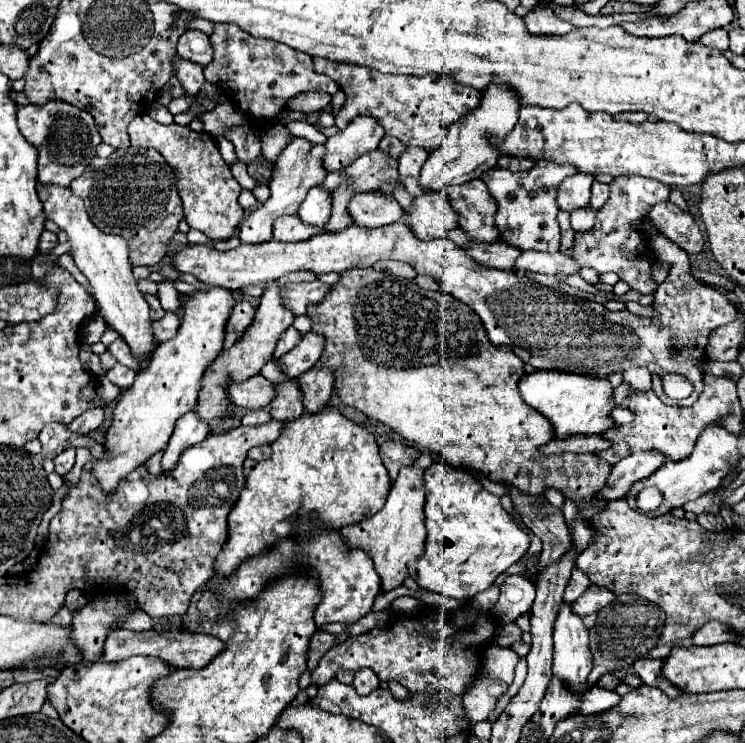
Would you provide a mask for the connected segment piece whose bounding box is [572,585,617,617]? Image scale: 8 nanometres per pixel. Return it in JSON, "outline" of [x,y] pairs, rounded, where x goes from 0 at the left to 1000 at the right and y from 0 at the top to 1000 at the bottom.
{"outline":[[[789,787],[789,793],[768,812],[768,822],[776,825],[779,830],[784,830],[805,822],[811,814],[816,814],[827,803],[826,798],[819,798],[819,793],[805,793],[803,787]]]}

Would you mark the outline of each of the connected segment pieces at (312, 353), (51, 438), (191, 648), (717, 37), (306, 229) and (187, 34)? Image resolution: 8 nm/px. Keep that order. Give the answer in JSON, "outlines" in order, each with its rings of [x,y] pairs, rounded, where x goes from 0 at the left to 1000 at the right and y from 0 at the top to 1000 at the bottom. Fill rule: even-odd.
{"outlines":[[[[413,445],[405,459],[376,483],[376,497],[387,507],[400,507],[413,499],[435,472],[435,451]]],[[[81,569],[62,572],[54,580],[51,591],[56,596],[56,612],[62,612],[62,615],[75,615],[78,610],[83,610],[91,602],[118,602],[129,620],[137,618],[137,612],[142,610],[142,604],[132,594],[126,594],[123,588],[97,583],[97,580],[91,580],[89,572],[81,572]]],[[[148,847],[142,865],[140,865],[140,890],[164,890],[177,882],[207,882],[220,887],[223,892],[234,898],[250,898],[250,900],[271,900],[279,895],[290,882],[295,882],[303,873],[303,868],[277,852],[252,852],[252,849],[172,849],[172,847]]],[[[956,39],[945,50],[937,52],[948,63],[961,63],[961,66],[977,66],[977,42],[974,39]]],[[[384,289],[384,292],[373,292],[368,297],[368,324],[381,324],[381,327],[400,327],[400,324],[411,324],[419,316],[427,314],[424,306],[408,303],[400,292],[395,289]]],[[[252,39],[244,44],[242,55],[239,55],[239,63],[236,63],[239,74],[244,79],[252,79],[252,82],[260,82],[266,87],[279,87],[285,82],[285,61],[282,61],[282,50],[271,42],[260,42],[260,39]]]]}

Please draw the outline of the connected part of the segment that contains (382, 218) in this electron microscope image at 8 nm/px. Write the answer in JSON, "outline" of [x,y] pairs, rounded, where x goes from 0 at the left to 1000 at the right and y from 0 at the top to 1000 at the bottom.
{"outline":[[[481,260],[467,273],[467,289],[481,306],[515,306],[540,295],[542,284],[529,265],[510,260]]]}

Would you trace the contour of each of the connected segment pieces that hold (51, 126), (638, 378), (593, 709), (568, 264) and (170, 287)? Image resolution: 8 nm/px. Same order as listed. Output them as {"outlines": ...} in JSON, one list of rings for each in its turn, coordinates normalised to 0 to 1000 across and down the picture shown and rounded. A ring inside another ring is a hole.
{"outlines":[[[[67,133],[59,141],[24,141],[24,171],[27,179],[51,201],[51,244],[54,246],[72,246],[72,249],[83,249],[91,252],[97,241],[107,238],[113,233],[113,227],[121,222],[121,217],[129,211],[129,198],[137,192],[132,171],[126,166],[126,157],[118,155],[118,149],[107,149],[99,141],[91,141],[86,136],[75,136]]],[[[848,494],[840,499],[838,513],[843,513],[848,518],[848,524],[854,524],[854,526],[867,526],[872,521],[872,502],[870,502],[870,497]]],[[[797,922],[792,933],[787,933],[781,949],[779,949],[779,960],[781,962],[800,962],[800,960],[811,960],[811,954],[821,954],[821,949],[832,946],[832,935],[827,930],[811,927],[805,922]]],[[[701,338],[693,349],[690,365],[717,365],[717,367],[738,367],[738,370],[765,370],[776,367],[779,359],[770,354],[768,346],[754,341],[736,341],[736,338]]],[[[220,376],[220,378],[212,381],[212,402],[215,402],[215,408],[217,408],[217,413],[223,419],[234,419],[234,421],[244,424],[242,421],[242,410],[239,410],[239,397],[234,392],[234,378],[231,376]]]]}

